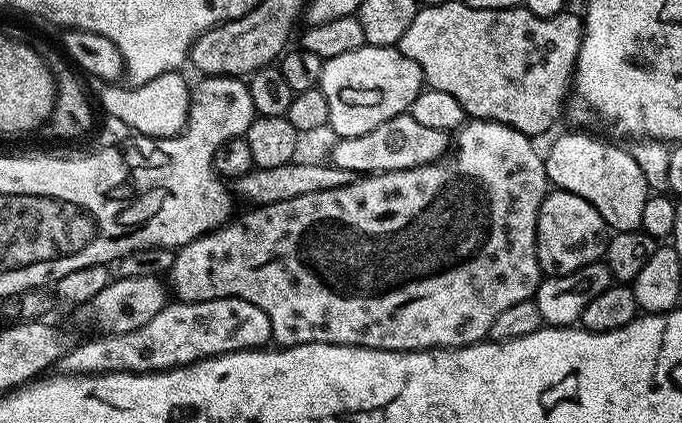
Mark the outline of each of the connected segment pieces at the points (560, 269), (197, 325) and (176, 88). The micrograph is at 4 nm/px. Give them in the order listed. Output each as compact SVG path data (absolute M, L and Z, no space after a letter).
M561 190L549 191L544 197L536 227L536 253L544 276L570 274L582 270L582 266L597 263L605 255L609 239L607 222L585 198Z
M218 298L206 302L169 302L164 305L146 326L130 330L126 334L98 334L94 340L84 340L69 348L60 359L59 371L66 376L101 376L104 372L168 372L171 368L181 368L207 356L221 356L231 352L241 352L247 348L264 348L272 340L270 318L250 302L242 298Z
M179 71L167 72L158 78L154 78L145 84L127 86L128 88L116 88L120 86L108 86L100 96L100 104L116 120L121 120L128 128L133 128L133 133L142 136L151 136L153 138L167 138L169 136L178 136L188 127L188 111L190 110L190 91L189 81L184 81L180 77Z

